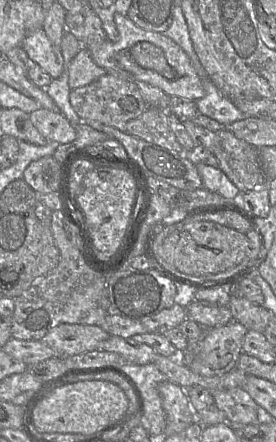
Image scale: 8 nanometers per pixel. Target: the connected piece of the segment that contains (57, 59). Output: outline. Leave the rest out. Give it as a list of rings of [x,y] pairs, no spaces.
[[[43,29],[30,32],[21,43],[27,56],[52,79],[59,78],[64,71],[64,59],[60,47],[55,46]]]

